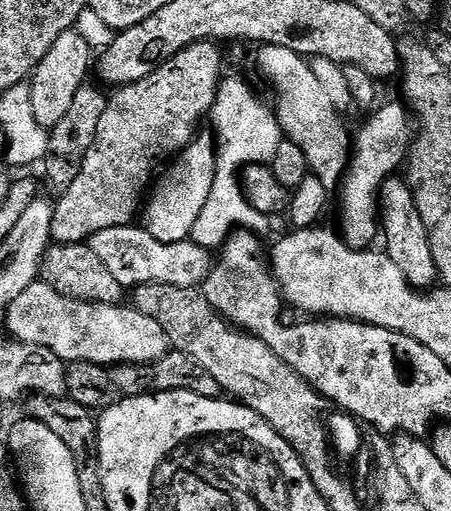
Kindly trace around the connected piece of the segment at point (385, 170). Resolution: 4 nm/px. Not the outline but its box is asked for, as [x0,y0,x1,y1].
[338,101,414,250]

